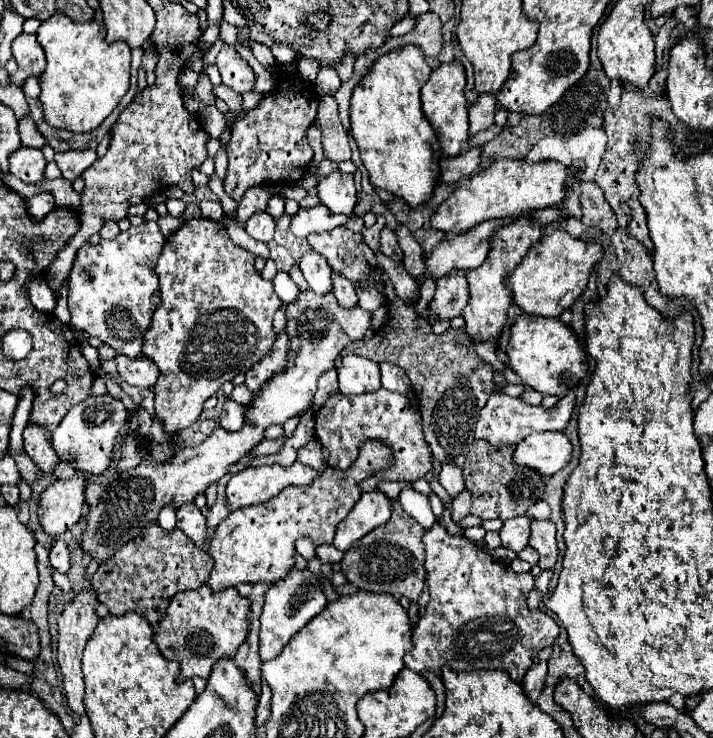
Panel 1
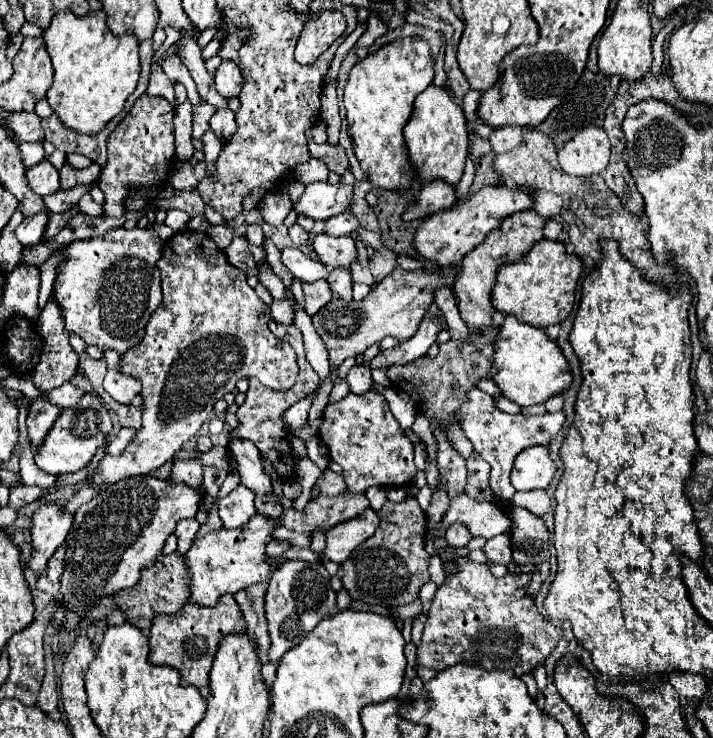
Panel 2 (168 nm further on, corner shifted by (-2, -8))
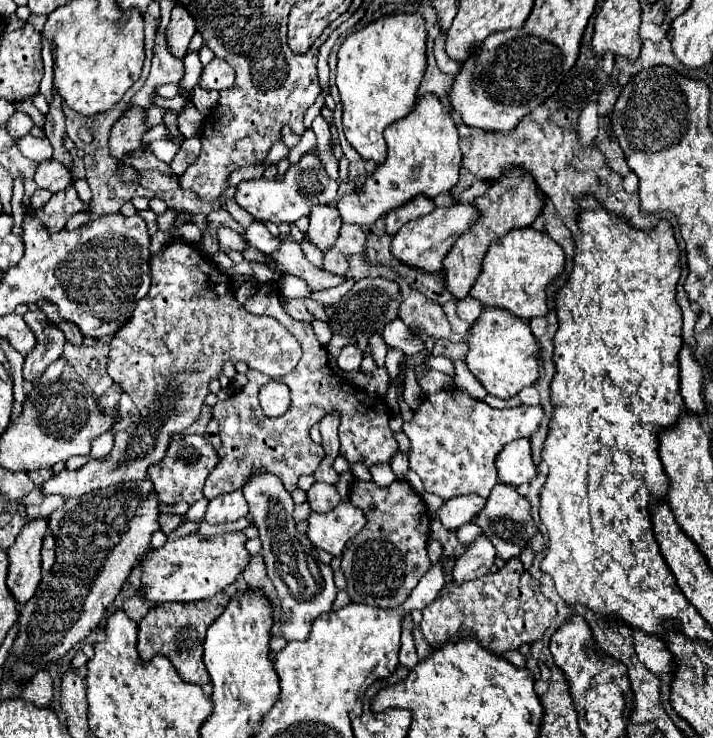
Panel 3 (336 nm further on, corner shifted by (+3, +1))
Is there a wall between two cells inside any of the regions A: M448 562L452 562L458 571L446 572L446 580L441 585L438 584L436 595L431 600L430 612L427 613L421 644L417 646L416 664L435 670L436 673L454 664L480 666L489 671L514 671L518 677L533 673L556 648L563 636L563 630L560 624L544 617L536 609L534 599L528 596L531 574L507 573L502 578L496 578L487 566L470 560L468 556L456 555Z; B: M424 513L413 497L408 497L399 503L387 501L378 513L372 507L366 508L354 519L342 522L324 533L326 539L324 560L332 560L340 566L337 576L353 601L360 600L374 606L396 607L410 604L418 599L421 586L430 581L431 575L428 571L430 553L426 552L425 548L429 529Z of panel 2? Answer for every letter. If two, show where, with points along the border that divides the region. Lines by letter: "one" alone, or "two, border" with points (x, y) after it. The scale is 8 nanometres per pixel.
A: one
B: two, border (377, 513), (380, 520), (379, 526), (346, 559), (338, 564)

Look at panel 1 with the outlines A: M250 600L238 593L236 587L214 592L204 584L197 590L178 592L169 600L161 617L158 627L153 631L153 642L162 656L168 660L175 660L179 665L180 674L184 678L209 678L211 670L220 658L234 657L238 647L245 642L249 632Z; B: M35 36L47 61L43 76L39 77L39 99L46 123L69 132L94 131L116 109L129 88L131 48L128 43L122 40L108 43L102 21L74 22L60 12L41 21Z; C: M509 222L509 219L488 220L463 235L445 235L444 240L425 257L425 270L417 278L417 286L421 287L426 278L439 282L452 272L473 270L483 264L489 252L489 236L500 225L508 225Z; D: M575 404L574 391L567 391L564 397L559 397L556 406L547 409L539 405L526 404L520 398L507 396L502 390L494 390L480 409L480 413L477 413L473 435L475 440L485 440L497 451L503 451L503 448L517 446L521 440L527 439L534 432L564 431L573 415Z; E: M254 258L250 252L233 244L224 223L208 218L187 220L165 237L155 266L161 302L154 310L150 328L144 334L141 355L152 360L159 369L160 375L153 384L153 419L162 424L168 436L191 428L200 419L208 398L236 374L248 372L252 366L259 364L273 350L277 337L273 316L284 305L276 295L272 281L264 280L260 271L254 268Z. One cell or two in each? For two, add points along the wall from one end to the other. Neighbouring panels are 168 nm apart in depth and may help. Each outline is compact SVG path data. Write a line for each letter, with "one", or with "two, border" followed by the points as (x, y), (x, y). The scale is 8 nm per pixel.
A: one
B: one
C: one
D: one
E: one

